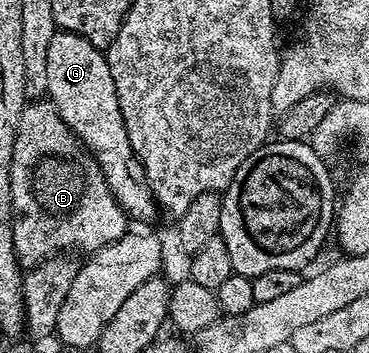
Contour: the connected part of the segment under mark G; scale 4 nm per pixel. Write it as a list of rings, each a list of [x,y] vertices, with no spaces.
[[[55,30],[52,42],[48,44],[48,85],[46,95],[53,103],[56,113],[76,133],[76,137],[93,155],[108,181],[108,189],[126,211],[131,220],[150,219],[159,214],[158,200],[146,179],[146,170],[128,141],[128,129],[120,111],[116,85],[108,69],[103,48],[84,41],[71,31]]]

